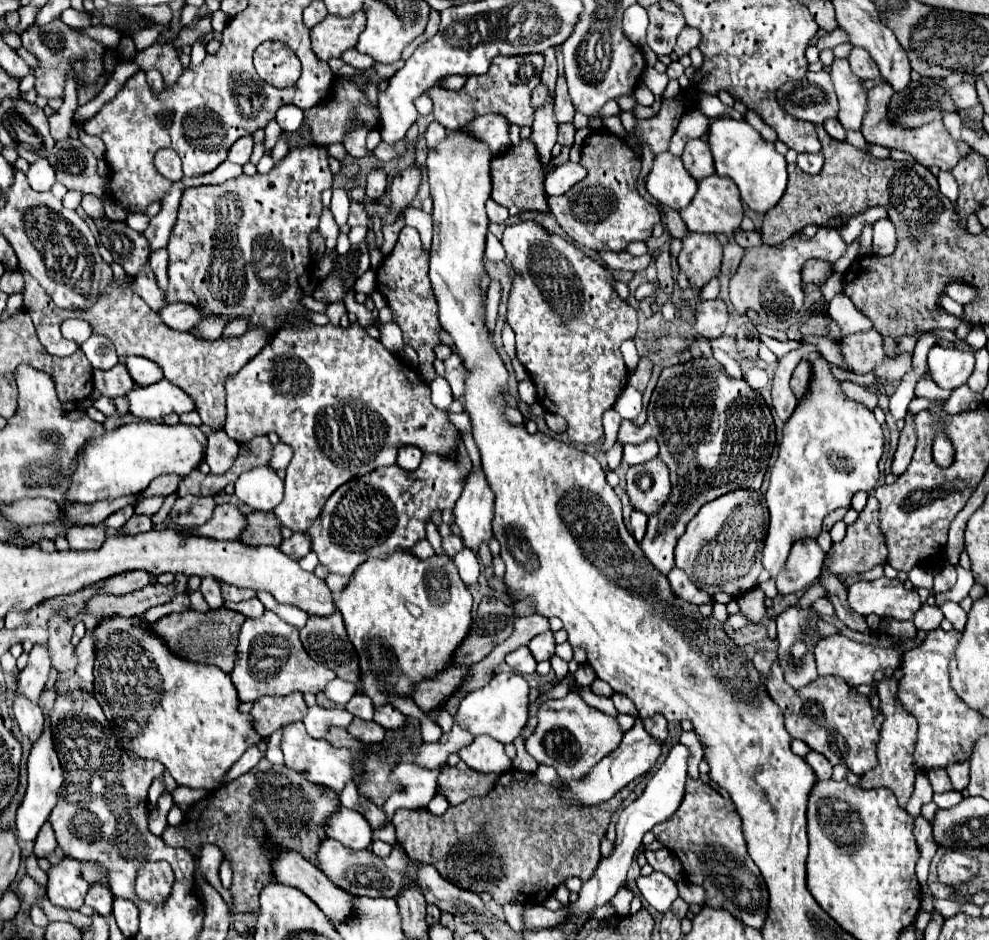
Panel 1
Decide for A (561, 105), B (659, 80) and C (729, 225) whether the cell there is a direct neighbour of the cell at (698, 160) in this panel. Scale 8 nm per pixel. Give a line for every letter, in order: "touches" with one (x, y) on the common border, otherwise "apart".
A: apart
B: apart
C: touches (706, 177)

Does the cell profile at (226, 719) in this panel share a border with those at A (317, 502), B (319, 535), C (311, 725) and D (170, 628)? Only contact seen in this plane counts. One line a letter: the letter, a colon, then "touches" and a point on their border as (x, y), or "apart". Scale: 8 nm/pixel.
A: apart
B: apart
C: apart
D: touches (185, 658)

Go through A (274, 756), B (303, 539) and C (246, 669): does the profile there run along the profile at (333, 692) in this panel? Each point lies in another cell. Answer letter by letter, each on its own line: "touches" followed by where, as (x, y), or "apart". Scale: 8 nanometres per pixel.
A: apart
B: apart
C: touches (329, 682)

